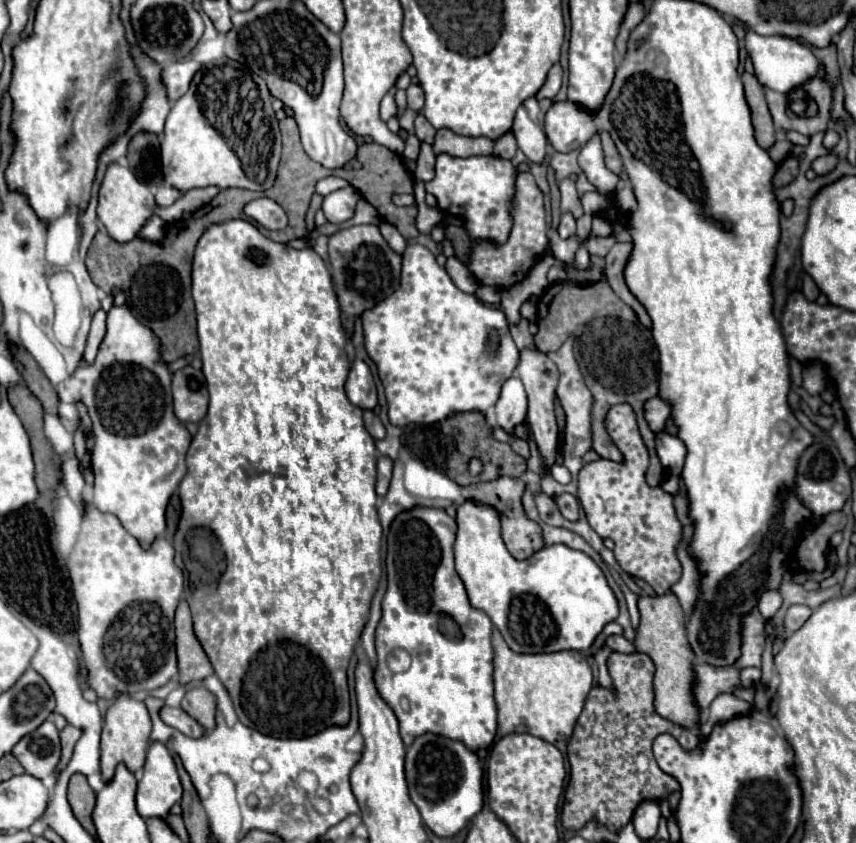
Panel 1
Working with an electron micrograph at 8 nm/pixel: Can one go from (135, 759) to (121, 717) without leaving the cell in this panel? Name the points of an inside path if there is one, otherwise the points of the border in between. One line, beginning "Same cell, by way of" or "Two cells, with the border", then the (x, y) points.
Same cell, by way of (136, 750)

